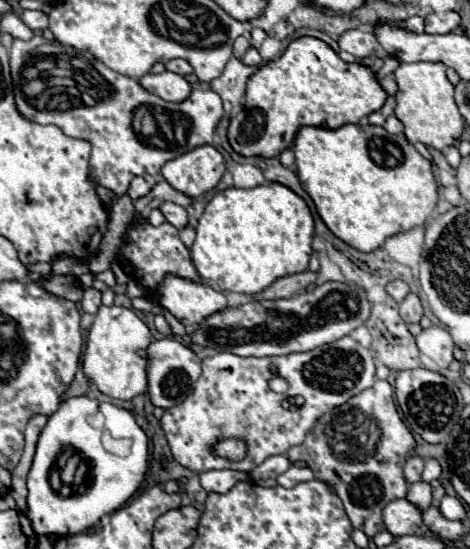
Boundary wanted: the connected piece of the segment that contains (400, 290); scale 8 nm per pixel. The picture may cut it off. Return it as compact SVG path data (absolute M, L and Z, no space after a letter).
M393 280L387 284L387 292L389 296L393 296L397 302L401 302L407 294L409 294L409 286L403 280Z

